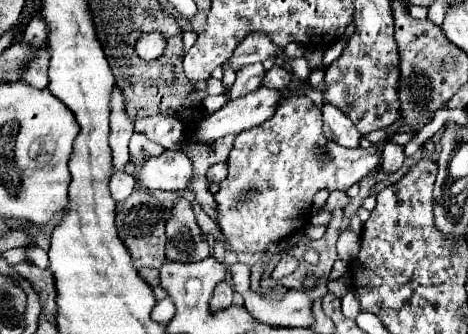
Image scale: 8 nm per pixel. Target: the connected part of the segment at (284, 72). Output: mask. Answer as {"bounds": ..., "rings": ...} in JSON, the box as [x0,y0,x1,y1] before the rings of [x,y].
{"bounds":[262,65,290,89],"rings":[[[274,65],[270,71],[266,71],[264,79],[262,79],[262,85],[264,87],[270,87],[270,89],[286,89],[290,87],[290,75],[288,75],[288,69],[280,67],[280,65]]]}

